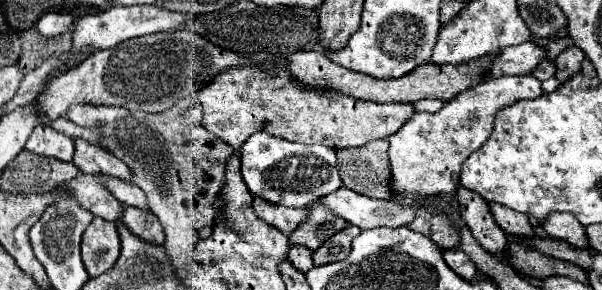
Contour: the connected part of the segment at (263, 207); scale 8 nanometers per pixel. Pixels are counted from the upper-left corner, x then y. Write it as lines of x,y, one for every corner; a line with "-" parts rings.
253,198
253,208
257,212
259,218
263,218
265,222
269,222
271,226
275,226
277,230
281,230
283,234
291,234
299,222
303,222
307,218
307,208
279,208
275,204
269,204
263,198

